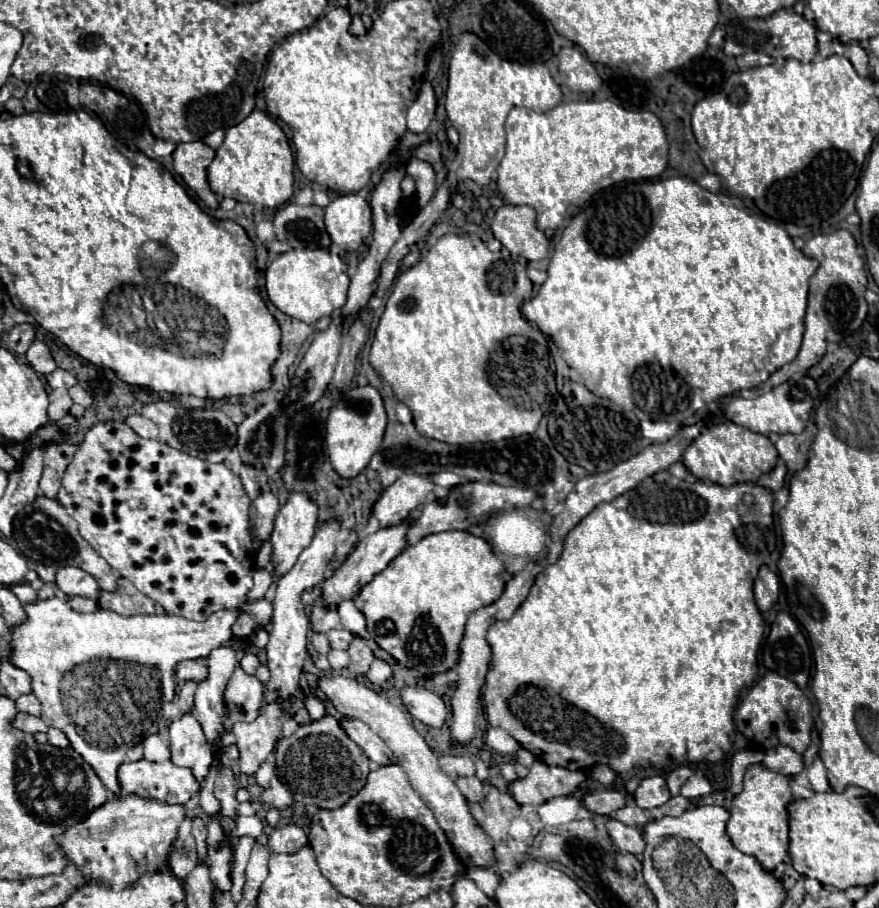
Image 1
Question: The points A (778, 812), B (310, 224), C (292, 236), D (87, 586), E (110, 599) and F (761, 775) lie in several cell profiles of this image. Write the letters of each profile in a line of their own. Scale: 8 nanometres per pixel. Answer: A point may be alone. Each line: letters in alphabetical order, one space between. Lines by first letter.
A F
B C
D
E

